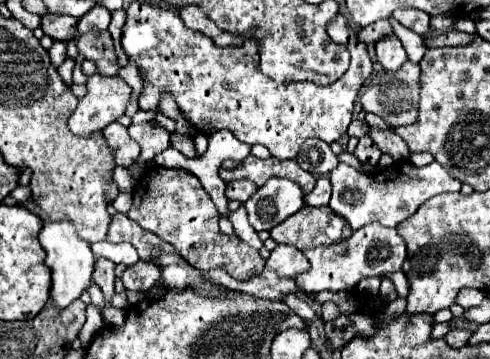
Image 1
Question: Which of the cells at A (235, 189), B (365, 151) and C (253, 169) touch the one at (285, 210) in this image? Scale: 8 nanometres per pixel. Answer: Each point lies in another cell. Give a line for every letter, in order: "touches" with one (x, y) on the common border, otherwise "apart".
A: touches (250, 196)
B: apart
C: touches (284, 179)

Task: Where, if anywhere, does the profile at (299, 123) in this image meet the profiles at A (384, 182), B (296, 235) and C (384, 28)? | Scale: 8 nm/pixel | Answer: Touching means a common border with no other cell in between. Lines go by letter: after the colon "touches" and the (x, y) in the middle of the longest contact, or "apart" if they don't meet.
A: apart
B: apart
C: touches (359, 39)

